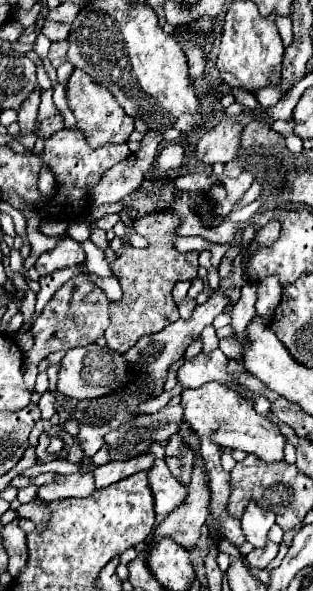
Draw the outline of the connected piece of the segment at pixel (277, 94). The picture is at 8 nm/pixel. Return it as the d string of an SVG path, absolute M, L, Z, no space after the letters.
M280 84L277 86L268 86L254 93L256 99L264 107L274 106L282 97Z

